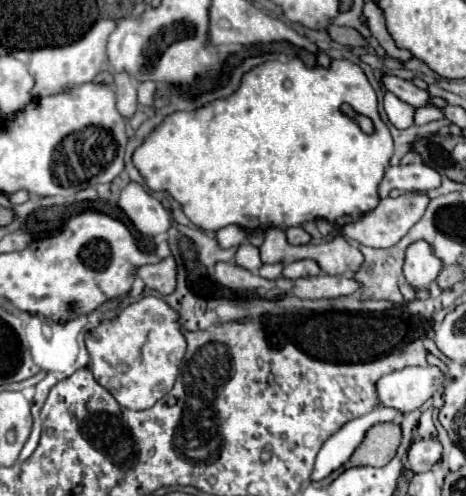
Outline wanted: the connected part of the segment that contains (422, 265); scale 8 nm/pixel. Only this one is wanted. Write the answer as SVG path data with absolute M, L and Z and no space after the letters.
M416 241L408 247L404 277L416 291L430 289L430 285L436 281L440 271L442 271L442 261L434 255L428 243Z

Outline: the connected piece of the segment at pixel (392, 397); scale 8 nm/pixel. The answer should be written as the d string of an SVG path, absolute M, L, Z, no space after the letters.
M432 365L406 367L400 371L388 373L380 377L376 383L378 403L406 415L418 409L426 399L434 395L436 391L434 379L440 375L442 375L440 369Z

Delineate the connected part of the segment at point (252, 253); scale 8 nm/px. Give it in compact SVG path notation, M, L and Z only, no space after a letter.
M242 243L234 255L234 263L252 271L252 273L258 273L262 261L260 261L260 253L258 253L258 247L254 247L252 243Z

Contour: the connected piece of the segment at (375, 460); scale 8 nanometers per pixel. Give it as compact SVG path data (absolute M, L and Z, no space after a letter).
M380 423L368 429L364 441L352 453L352 457L344 463L344 469L370 465L370 467L384 467L394 455L400 443L400 427L394 423Z

